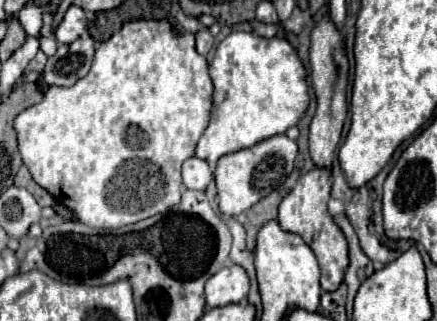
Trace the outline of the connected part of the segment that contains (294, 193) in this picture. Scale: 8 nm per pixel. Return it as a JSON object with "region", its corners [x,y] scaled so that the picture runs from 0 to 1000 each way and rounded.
{"region":[[[712,526],[680,558],[680,576],[643,626],[638,701],[657,726],[684,732],[721,788],[735,832],[735,900],[767,907],[785,875],[794,807],[794,751],[780,713],[767,701],[762,676],[748,664],[748,626],[757,614],[757,539],[748,526]]]}

